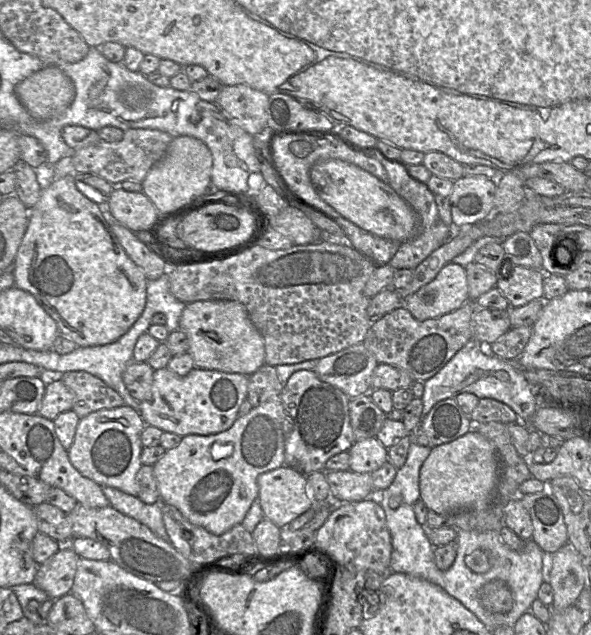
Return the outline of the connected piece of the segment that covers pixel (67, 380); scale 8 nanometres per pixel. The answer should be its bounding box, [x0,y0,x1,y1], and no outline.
[53,371,125,419]

